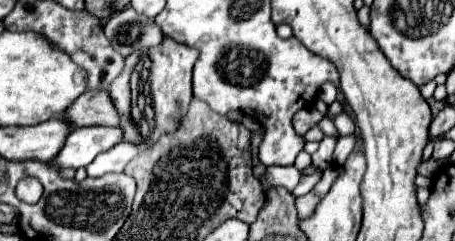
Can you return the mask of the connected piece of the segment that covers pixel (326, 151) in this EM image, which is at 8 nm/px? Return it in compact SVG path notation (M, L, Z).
M324 137L320 141L318 151L312 155L312 163L318 165L320 169L328 169L332 165L332 153L334 153L336 141L338 141L338 137Z

